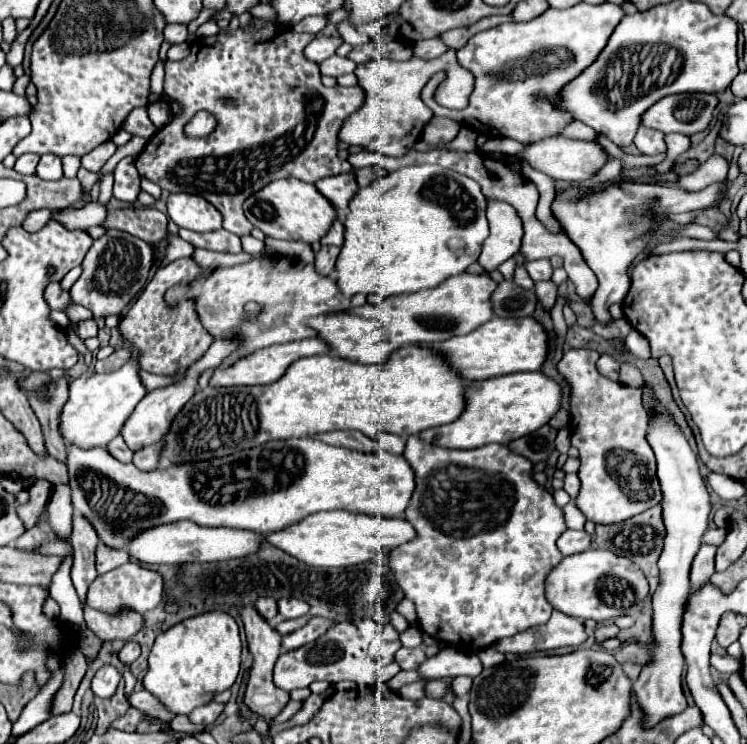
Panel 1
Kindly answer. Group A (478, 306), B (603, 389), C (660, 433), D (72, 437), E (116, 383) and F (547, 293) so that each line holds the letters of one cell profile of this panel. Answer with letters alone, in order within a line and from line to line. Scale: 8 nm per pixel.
A
B
C
D E
F

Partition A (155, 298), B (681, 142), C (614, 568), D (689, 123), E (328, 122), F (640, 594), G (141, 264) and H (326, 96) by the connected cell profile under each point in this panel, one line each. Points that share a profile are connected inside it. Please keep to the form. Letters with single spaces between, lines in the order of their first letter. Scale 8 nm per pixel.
A
B
C F
D
E H
G

